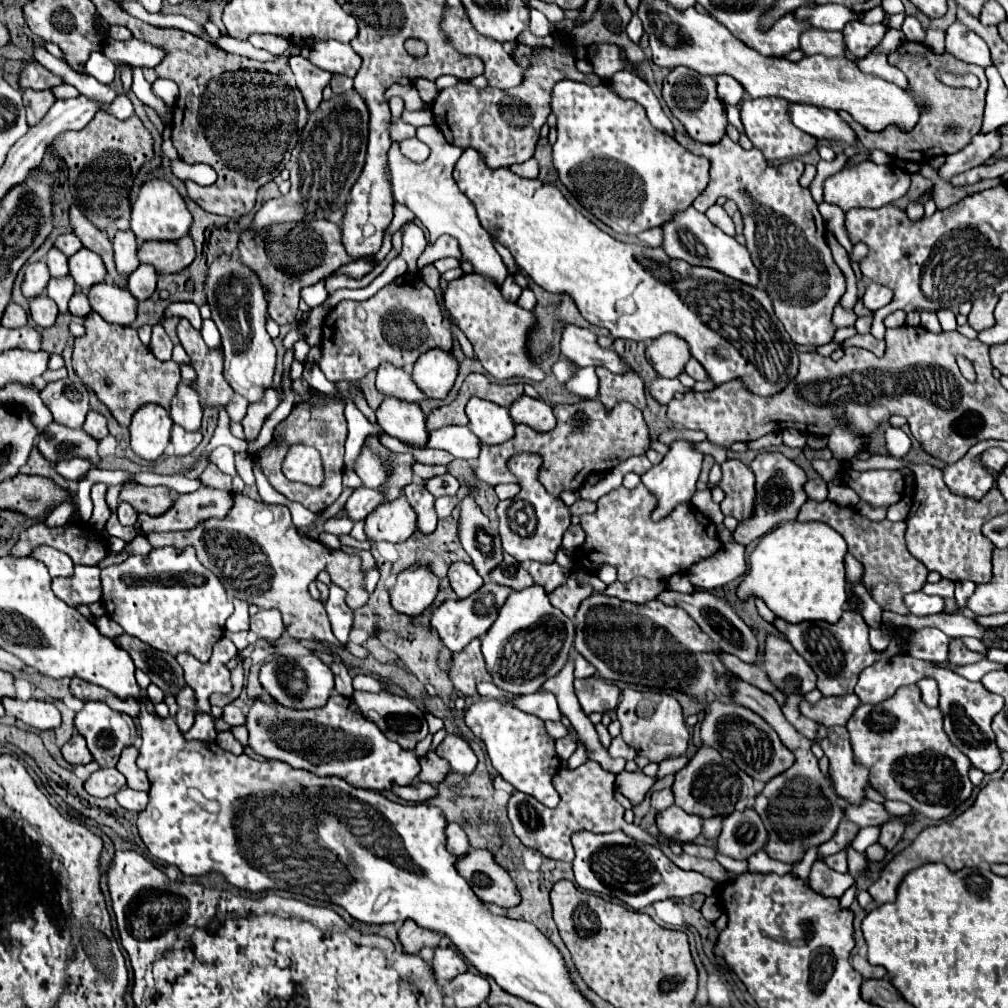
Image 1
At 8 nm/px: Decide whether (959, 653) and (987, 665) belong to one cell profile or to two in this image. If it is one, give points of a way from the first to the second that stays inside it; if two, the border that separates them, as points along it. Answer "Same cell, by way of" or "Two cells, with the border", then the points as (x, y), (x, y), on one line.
Two cells, with the border (947, 661), (958, 665), (974, 664), (975, 662), (981, 660), (982, 657)

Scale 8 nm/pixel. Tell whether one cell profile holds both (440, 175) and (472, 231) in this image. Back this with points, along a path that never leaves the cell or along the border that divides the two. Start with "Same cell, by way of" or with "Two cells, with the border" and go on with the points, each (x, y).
Same cell, by way of (456, 203)

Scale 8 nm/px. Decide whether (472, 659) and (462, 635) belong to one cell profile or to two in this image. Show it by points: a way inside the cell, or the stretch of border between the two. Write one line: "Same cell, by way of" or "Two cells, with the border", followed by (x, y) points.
Two cells, with the border (452, 653), (462, 652), (467, 647), (467, 644), (470, 644), (474, 639), (480, 639)

